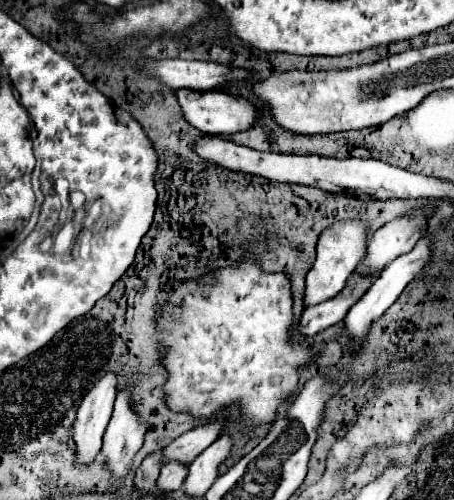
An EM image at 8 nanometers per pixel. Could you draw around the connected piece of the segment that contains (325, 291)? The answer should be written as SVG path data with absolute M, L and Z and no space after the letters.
M345 219L323 229L317 241L317 259L313 269L307 273L307 289L305 289L305 305L317 305L319 301L327 301L327 297L335 297L341 293L343 285L351 277L351 273L359 267L367 253L369 243L369 223L363 219Z

